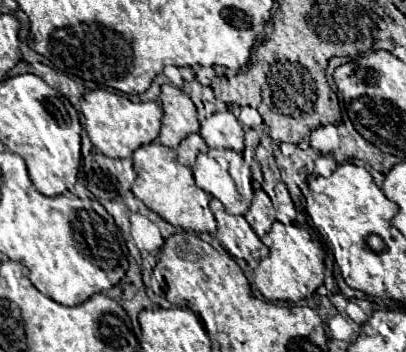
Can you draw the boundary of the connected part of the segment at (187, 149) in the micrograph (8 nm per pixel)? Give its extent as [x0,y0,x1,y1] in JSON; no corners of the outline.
[177,134,209,171]

